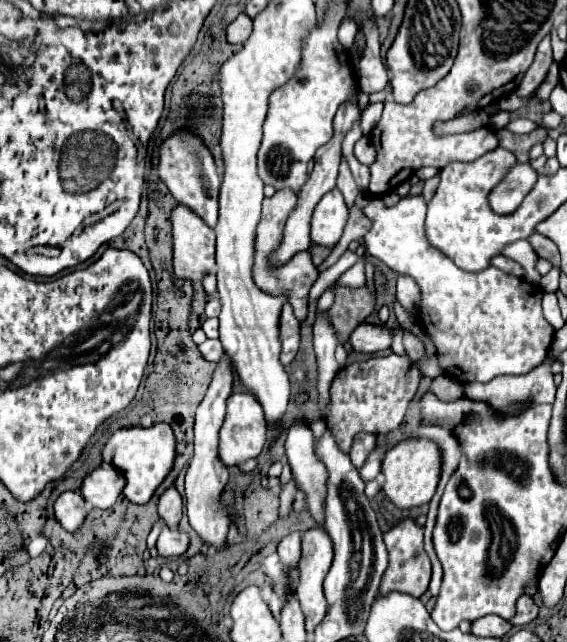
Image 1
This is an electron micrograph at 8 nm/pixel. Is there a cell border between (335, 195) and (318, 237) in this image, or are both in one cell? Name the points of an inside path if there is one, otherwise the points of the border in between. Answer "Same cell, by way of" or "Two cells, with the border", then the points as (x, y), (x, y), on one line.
Same cell, by way of (336, 219)

